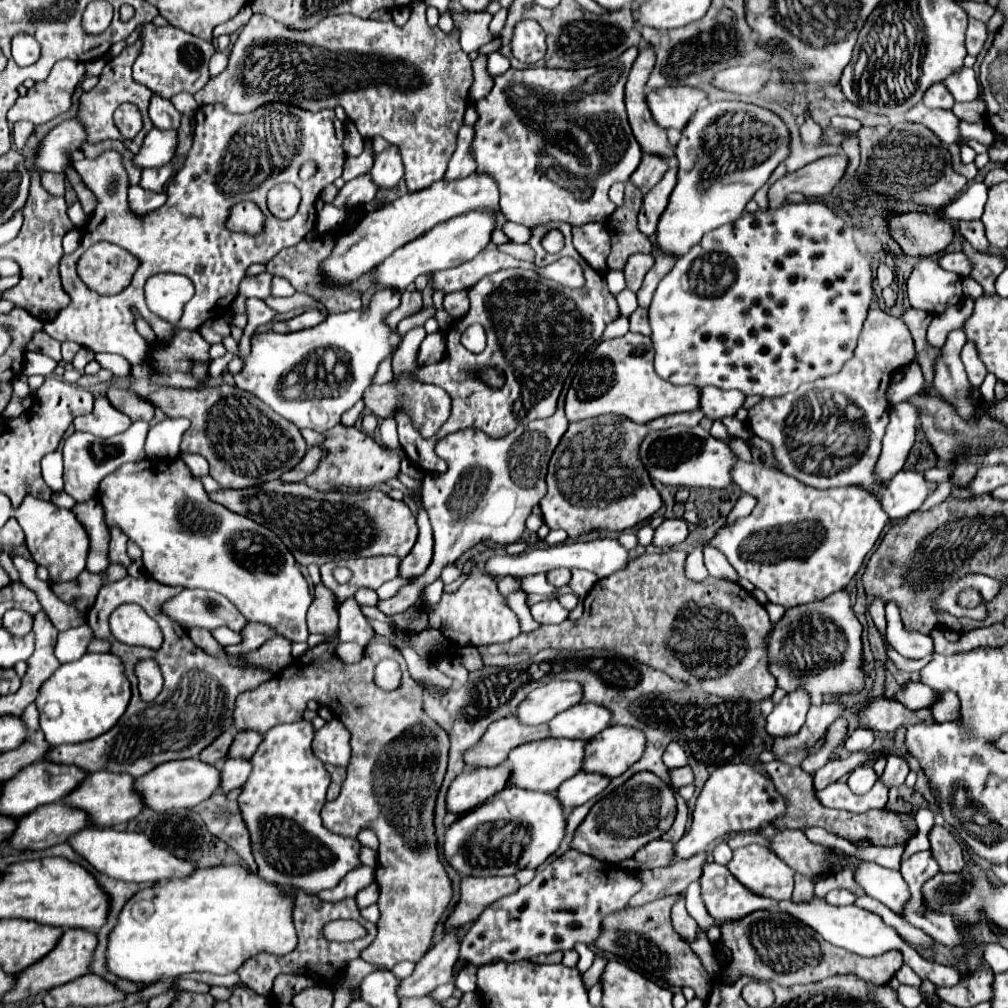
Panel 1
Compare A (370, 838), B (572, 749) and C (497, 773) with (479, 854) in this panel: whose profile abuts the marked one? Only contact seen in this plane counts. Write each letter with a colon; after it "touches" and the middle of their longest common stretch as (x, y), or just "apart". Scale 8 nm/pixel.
A: apart
B: touches (529, 789)
C: touches (482, 802)

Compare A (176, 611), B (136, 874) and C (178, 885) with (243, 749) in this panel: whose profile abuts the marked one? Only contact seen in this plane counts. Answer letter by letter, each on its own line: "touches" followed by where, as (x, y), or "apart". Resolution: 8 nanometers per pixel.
A: apart
B: apart
C: apart

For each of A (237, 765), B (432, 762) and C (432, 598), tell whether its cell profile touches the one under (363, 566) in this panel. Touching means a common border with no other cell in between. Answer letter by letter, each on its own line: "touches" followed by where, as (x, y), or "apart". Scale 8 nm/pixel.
A: apart
B: touches (331, 592)
C: apart

